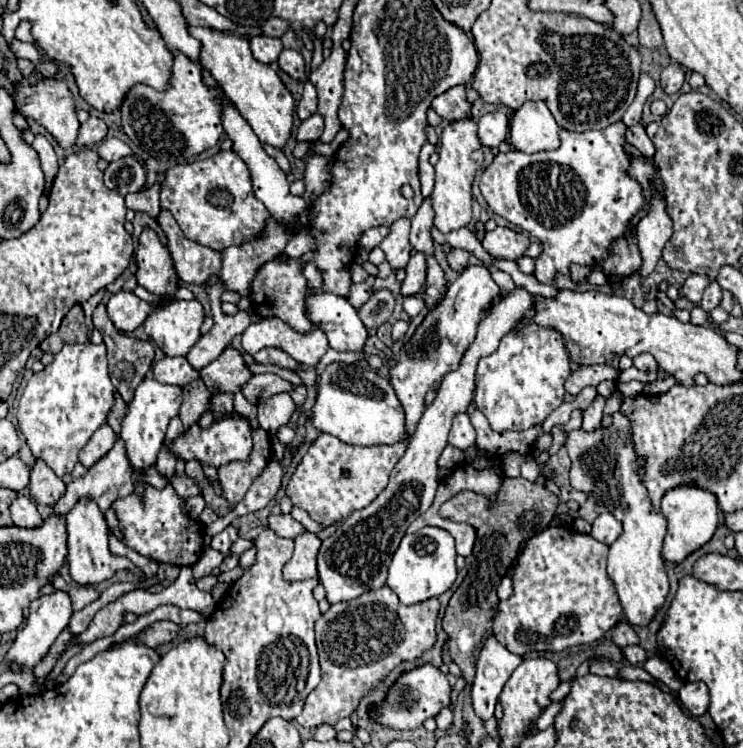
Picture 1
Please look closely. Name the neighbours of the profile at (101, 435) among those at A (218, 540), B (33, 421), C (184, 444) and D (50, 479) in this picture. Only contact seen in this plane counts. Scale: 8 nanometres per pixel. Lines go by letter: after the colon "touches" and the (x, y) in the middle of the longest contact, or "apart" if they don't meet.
A: apart
B: touches (94, 432)
C: apart
D: apart

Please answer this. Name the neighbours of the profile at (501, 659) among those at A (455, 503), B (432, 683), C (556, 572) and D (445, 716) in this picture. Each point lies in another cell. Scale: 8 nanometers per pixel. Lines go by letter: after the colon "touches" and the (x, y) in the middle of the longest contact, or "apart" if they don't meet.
A: touches (477, 658)
B: apart
C: touches (505, 646)
D: apart

